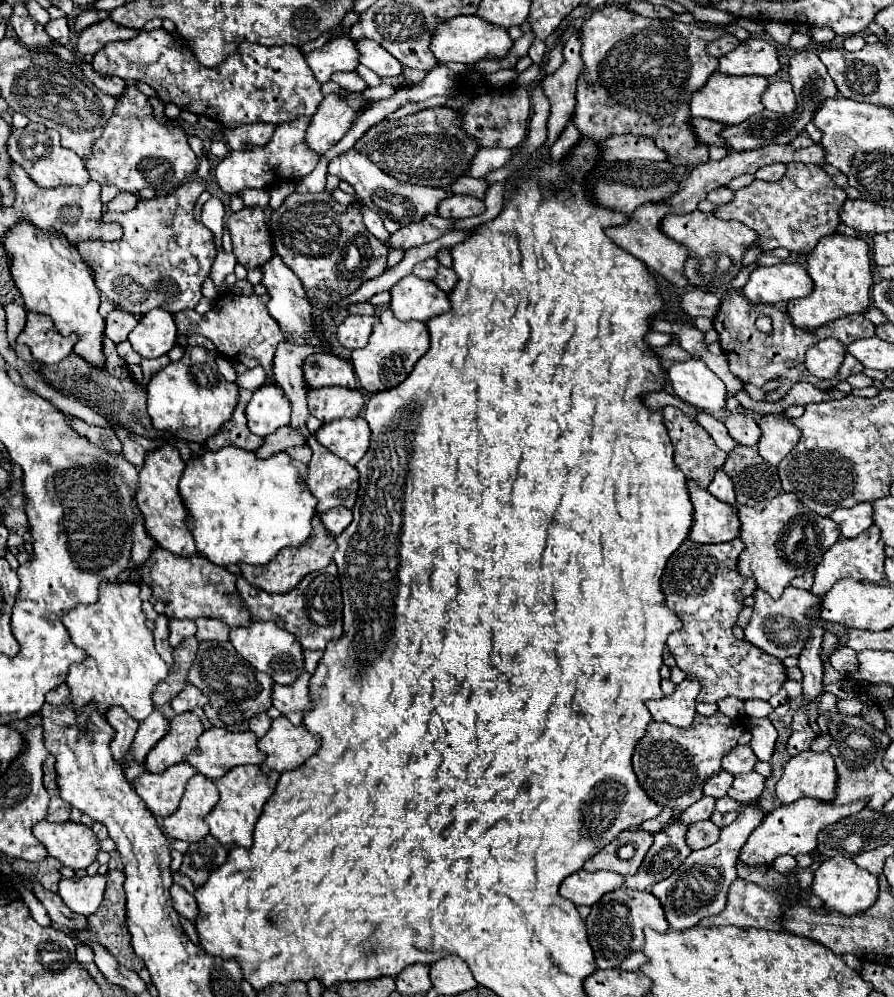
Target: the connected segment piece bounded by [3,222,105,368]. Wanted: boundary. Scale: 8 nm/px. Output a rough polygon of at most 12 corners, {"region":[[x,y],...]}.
{"region":[[5,234],[29,312],[47,314],[103,368],[105,320],[91,268],[63,234]]}

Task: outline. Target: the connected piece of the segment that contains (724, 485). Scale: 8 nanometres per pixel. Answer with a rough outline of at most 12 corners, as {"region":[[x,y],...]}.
{"region":[[723,466],[715,470],[707,490],[735,506],[733,482]]}

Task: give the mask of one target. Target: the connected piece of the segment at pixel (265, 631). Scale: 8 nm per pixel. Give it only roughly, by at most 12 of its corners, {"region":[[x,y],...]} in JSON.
{"region":[[273,622],[231,628],[231,644],[277,684],[305,672],[301,644]]}

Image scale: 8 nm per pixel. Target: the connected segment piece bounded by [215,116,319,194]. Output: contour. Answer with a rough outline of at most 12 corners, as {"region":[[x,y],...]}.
{"region":[[309,116],[279,124],[269,144],[229,152],[215,168],[225,194],[313,172]]}

